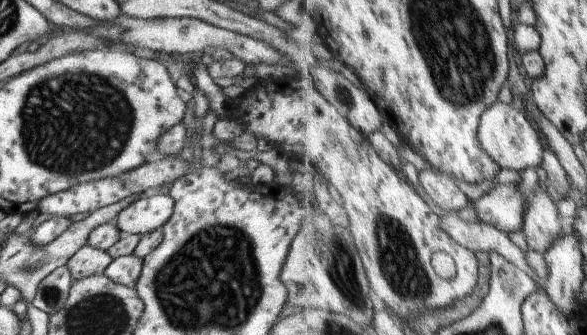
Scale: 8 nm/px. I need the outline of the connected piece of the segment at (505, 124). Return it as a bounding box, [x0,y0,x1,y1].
[479,100,545,173]

